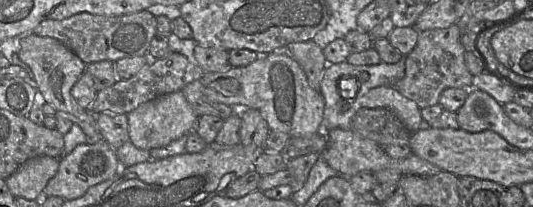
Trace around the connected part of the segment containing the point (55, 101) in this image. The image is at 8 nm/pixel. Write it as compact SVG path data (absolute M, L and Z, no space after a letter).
M31 34L21 40L18 56L31 69L36 89L57 113L68 117L83 129L89 143L105 141L96 122L96 115L80 107L71 95L71 89L85 72L87 64L71 49L53 37Z

